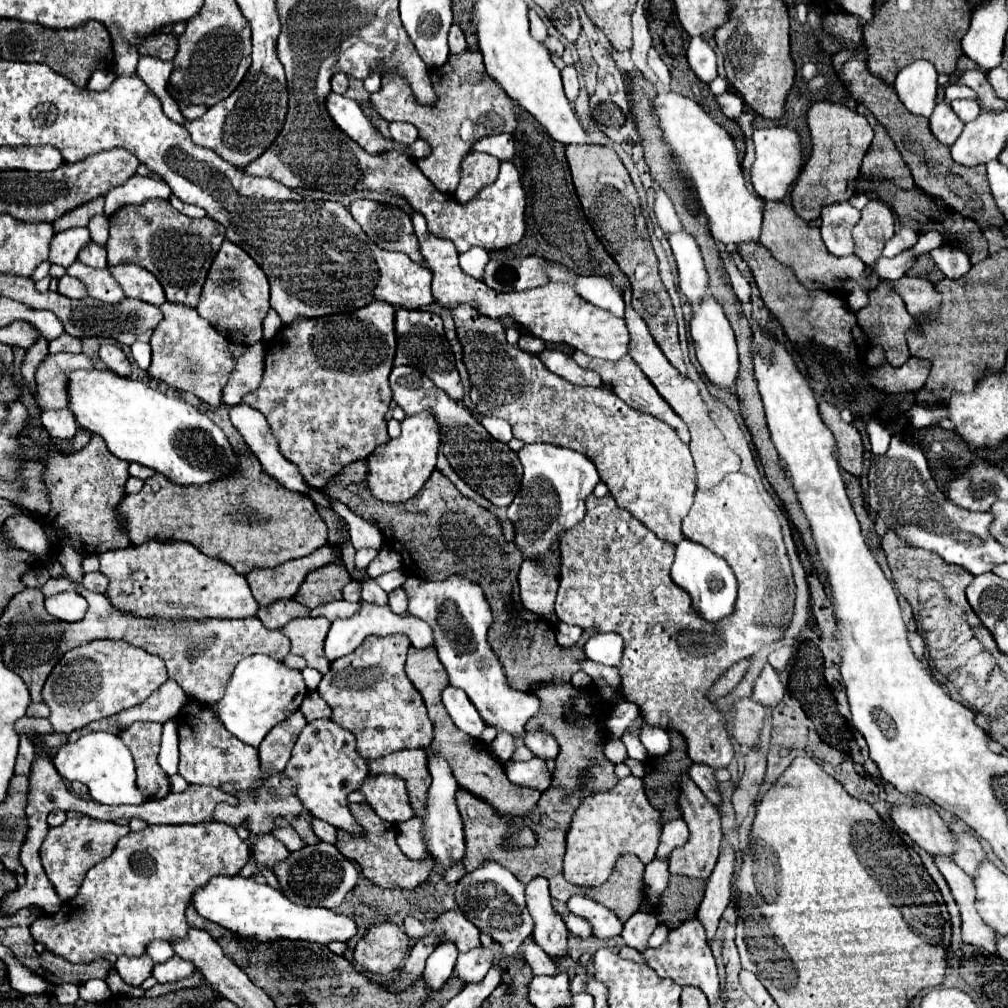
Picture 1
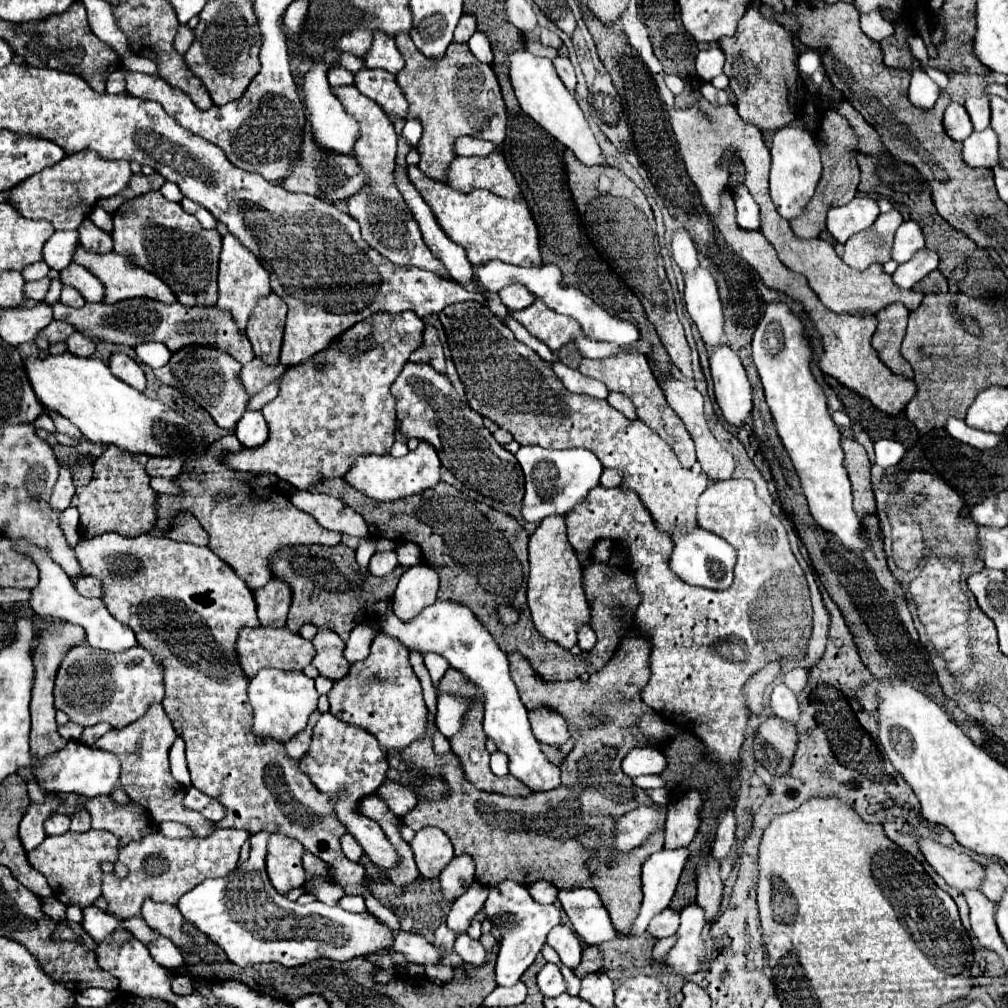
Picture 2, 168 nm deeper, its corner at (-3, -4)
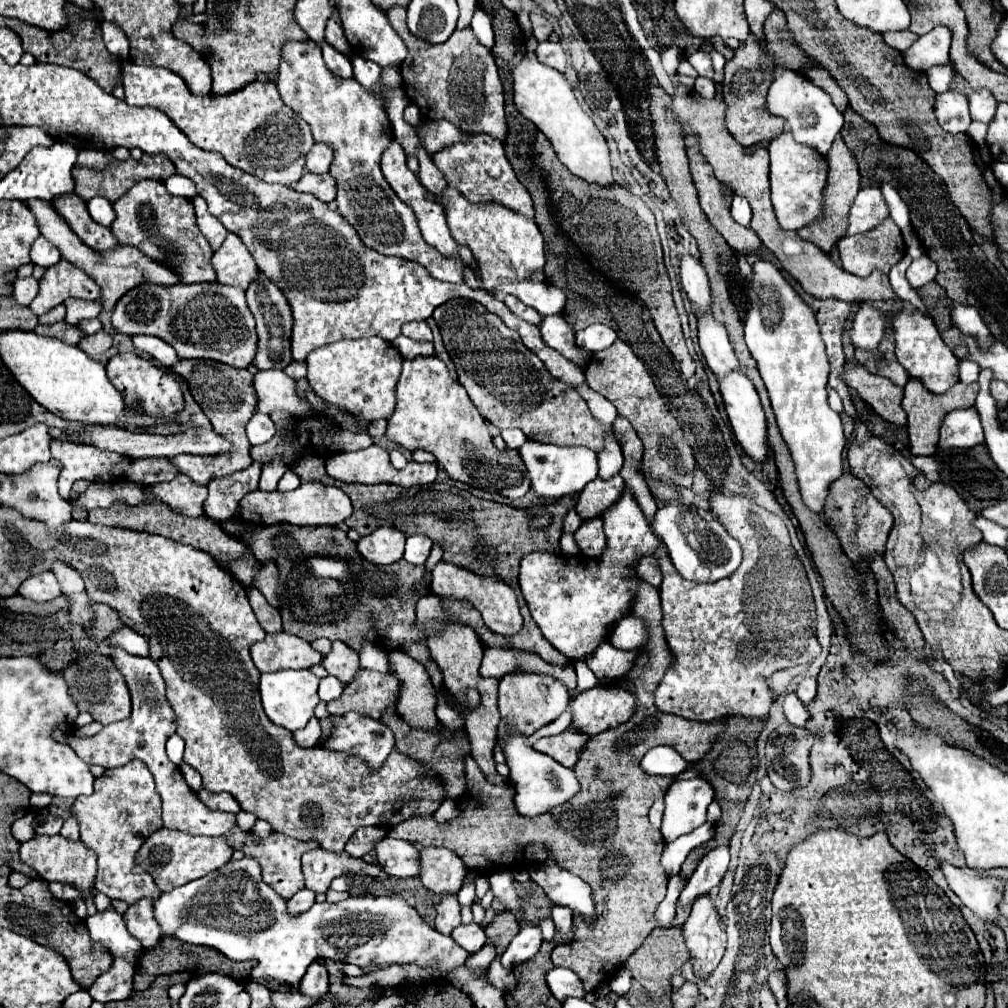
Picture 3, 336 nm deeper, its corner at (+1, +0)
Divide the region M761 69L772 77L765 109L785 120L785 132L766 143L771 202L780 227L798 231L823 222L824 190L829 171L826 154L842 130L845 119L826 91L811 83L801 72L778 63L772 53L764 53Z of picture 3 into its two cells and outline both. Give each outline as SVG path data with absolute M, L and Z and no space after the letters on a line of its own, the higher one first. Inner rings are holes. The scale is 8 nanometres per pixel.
M767 51L764 53L761 58L761 69L769 72L772 77L765 103L767 113L783 117L785 132L790 132L794 141L826 156L834 144L835 137L844 126L843 112L834 106L832 98L826 91L811 83L801 72L793 71L785 67L785 64L778 63L772 53Z
M782 132L779 137L775 137L769 143L766 143L767 151L769 152L769 183L771 185L771 202L773 205L774 214L776 214L777 221L782 227L782 229L790 230L790 231L798 231L804 227L809 225L816 225L820 222L823 222L823 208L824 208L824 190L827 184L827 177L829 166L825 155L818 153L815 149L810 147L806 147L806 145L802 145L794 141L792 134L790 132Z

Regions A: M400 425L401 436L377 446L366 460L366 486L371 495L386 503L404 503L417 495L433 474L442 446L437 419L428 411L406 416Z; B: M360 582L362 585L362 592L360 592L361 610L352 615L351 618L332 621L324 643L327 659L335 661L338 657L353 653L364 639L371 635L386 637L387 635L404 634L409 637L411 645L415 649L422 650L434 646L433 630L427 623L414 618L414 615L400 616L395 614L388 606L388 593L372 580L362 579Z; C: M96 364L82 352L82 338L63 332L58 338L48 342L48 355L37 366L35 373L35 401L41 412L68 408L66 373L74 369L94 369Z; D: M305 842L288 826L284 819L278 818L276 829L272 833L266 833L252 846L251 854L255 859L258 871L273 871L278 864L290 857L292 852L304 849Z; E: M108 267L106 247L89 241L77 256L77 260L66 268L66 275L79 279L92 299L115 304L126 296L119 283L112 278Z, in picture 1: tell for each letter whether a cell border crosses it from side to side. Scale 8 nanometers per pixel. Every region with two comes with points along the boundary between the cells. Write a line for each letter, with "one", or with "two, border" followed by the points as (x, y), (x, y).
A: one
B: two, border (361, 602), (372, 602), (376, 605), (387, 606)
C: two, border (81, 352), (61, 351), (48, 353)
D: two, border (271, 834), (282, 842), (292, 851)
E: two, border (77, 260), (88, 266), (105, 269)

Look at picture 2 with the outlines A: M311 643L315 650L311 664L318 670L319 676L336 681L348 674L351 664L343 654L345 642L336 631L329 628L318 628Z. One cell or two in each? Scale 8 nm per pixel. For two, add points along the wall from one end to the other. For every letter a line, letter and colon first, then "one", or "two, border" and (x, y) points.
A: one

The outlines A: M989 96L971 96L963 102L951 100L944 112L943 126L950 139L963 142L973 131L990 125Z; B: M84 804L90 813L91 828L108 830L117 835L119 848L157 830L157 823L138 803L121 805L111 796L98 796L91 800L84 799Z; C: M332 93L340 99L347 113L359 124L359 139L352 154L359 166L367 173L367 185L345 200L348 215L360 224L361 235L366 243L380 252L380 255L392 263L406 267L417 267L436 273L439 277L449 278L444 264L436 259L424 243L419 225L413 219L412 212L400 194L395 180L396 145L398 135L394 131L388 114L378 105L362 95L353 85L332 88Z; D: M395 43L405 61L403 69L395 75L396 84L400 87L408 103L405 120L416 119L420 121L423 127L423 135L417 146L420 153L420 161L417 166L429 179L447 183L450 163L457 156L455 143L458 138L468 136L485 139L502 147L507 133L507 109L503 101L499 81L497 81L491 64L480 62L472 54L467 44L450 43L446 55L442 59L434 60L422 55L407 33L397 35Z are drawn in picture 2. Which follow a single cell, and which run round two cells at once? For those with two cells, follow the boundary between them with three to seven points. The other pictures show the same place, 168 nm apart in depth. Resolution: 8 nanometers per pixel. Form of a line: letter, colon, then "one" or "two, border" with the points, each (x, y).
A: two, border (963, 102), (963, 107), (967, 112), (973, 130)
B: one
C: one
D: one

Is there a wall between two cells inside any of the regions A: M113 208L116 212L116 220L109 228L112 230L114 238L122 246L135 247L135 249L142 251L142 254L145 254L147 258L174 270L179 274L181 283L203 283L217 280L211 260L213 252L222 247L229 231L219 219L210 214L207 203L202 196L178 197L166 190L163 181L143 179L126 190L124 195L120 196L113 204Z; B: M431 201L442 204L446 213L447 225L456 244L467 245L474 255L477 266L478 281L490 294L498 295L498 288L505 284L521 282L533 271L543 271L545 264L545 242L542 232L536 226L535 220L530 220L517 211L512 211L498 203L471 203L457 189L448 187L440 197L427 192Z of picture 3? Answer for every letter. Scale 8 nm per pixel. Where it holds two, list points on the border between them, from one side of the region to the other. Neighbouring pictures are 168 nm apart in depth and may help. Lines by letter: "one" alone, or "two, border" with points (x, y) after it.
A: two, border (191, 198), (197, 227), (206, 239), (212, 252)
B: one

